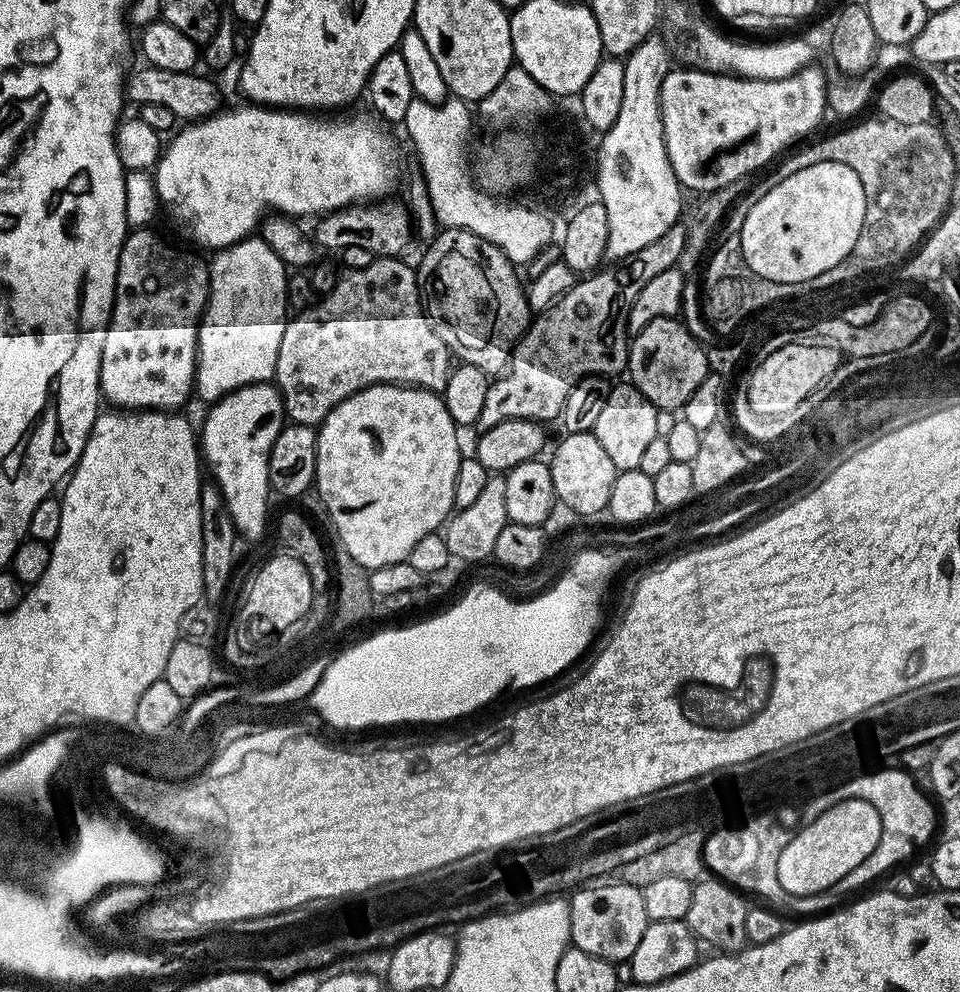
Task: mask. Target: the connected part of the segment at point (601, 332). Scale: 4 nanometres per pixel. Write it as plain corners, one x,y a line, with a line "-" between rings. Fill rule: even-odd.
676,223
658,242
642,246
627,260
577,279
572,289
543,313
542,319
533,319
512,349
506,371
489,383
486,403
475,427
485,432
498,422
514,418
549,422
563,413
570,390
584,377
616,378
612,376
623,373
628,367
630,306
650,278
679,265
687,233
683,223

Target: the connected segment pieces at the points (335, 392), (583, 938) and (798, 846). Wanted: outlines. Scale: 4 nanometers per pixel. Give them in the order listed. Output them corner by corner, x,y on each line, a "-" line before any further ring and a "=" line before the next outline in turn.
373,258
370,266
347,269
337,279
336,285
327,295
317,299
311,306
297,311
289,319
286,330
282,334
282,346
278,346
278,362
276,363
274,383
280,389
280,396
284,399
284,415
291,423
319,426
326,418
326,414
330,414
330,410
334,406
338,406
338,402
350,398
350,394
354,394
358,390
369,388
375,384
402,384
425,388
437,394
443,393
450,371
448,360
450,361
448,342
434,327
433,321
430,319
425,305
422,303
422,285
416,279
416,268
413,265
408,265
404,261
404,258
=
612,882
580,886
571,893
568,900
572,935
570,944
578,950
586,950
586,954
594,954
594,958
628,962
631,961
634,950
638,950
638,942
642,942
642,934
646,934
650,923
644,893
633,884
608,883
=
865,800
838,802
803,827
781,847
776,867
782,890
795,896
813,896
834,886
834,882
842,882
854,866
862,866
874,854
874,846
878,846
882,834
878,810

